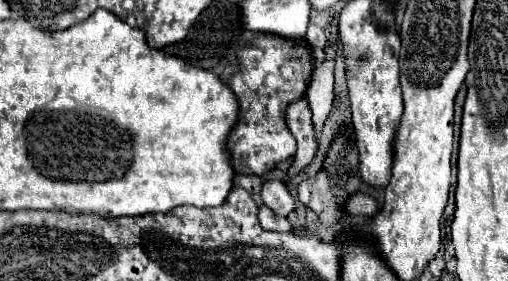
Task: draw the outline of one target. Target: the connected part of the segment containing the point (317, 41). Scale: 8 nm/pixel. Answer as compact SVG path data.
M312 22L309 23L306 39L312 48L324 49L327 44L324 31Z

